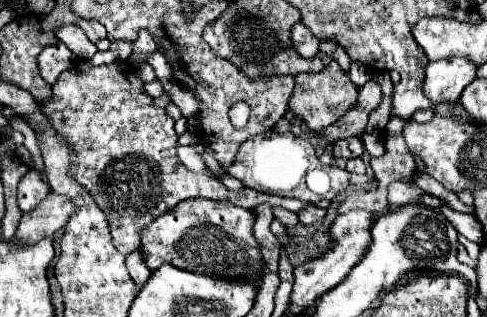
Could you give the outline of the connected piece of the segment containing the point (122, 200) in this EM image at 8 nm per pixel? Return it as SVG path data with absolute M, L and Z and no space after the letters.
M85 60L77 62L73 68L61 72L53 84L53 100L47 104L41 102L41 110L75 150L71 174L107 214L113 244L123 256L139 248L143 228L189 198L229 200L247 210L269 204L271 208L283 206L291 212L299 212L307 206L293 198L269 196L251 188L233 192L225 188L221 180L209 176L209 172L187 170L175 156L175 120L143 92L137 68L129 62L115 60L97 68Z

